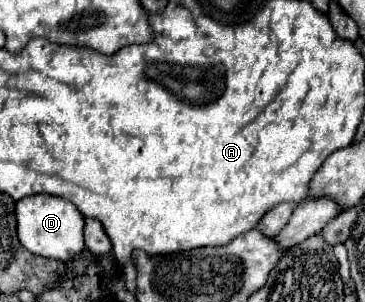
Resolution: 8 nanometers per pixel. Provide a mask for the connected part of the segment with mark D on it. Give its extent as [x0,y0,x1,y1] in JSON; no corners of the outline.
[16,195,84,261]

